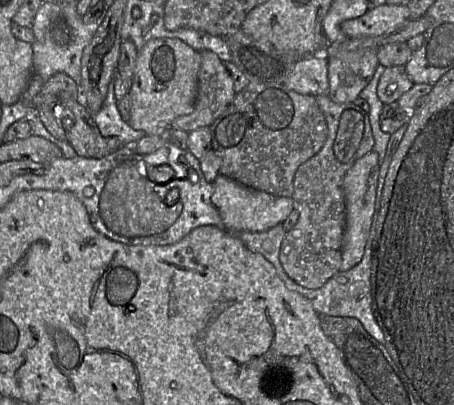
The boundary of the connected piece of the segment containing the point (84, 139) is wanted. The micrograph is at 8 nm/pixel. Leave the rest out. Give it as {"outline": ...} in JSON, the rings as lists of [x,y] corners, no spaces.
{"outline":[[[68,93],[57,95],[52,113],[66,131],[66,141],[78,156],[102,158],[123,146],[117,137],[103,137],[92,114]]]}

